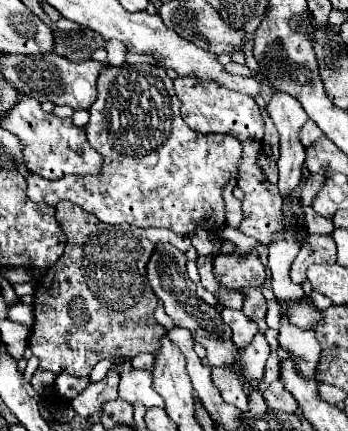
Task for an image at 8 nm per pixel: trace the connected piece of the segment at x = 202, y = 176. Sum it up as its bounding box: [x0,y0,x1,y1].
[25,63,241,235]

